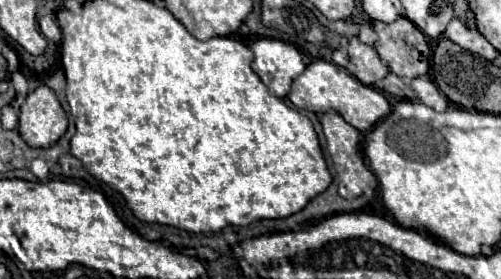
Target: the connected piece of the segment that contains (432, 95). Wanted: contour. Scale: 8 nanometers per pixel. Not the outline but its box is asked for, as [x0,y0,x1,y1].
[410,77,448,111]

